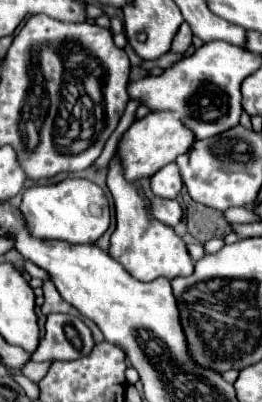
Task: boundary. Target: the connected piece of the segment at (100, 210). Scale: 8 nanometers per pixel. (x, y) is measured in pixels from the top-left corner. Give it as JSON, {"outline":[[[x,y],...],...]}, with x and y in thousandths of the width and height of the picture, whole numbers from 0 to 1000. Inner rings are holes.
{"outline":[[[244,445],[214,460],[122,460],[84,485],[76,525],[122,590],[229,595],[282,609],[366,604],[420,560],[420,520],[397,475],[328,445]]]}

